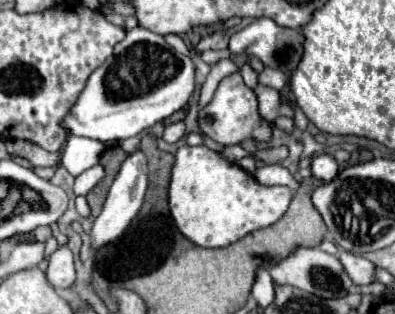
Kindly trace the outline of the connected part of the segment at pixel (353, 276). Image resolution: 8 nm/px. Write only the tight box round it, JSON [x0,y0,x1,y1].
[338,252,376,286]

